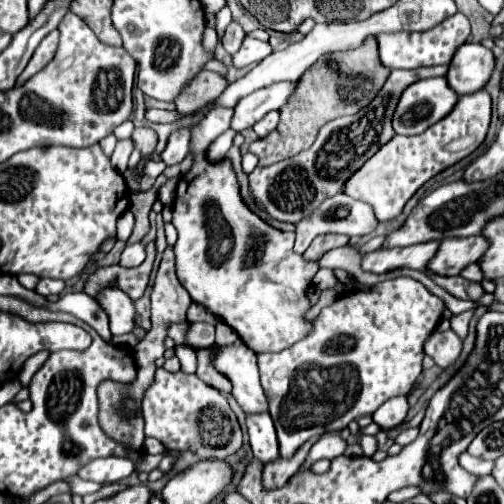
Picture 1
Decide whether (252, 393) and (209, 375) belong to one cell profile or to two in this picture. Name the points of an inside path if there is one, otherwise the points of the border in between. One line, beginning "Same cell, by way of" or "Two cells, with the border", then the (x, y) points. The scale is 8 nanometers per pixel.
Two cells, with the border (209, 349), (211, 351), (210, 363), (219, 372), (221, 372), (223, 376), (226, 376), (226, 379), (230, 380), (230, 383), (232, 384), (231, 393)

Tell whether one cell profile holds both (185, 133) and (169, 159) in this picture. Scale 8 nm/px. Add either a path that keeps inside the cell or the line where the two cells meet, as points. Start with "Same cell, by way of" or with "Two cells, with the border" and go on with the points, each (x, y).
Same cell, by way of (176, 145)

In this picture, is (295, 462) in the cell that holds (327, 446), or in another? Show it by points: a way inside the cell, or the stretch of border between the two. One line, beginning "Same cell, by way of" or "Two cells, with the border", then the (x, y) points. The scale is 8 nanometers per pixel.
Two cells, with the border (300, 471), (300, 469), (304, 466), (304, 463), (306, 462), (308, 455), (310, 454), (311, 448), (322, 438), (322, 435)

